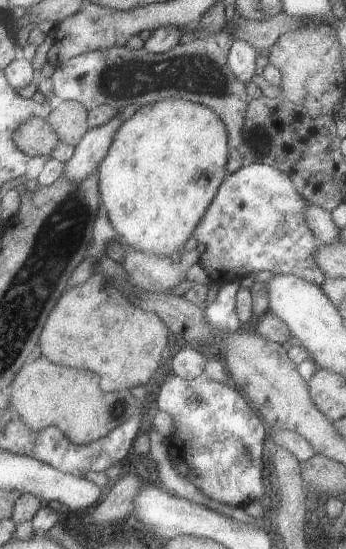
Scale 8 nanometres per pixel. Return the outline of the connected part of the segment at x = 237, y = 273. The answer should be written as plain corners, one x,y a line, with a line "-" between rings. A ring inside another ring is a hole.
259,163
242,166
219,185
205,215
199,219
197,227
191,233
191,237
197,239
197,244
205,245
198,264
210,281
219,287
223,283
241,280
249,274
264,270
289,273
320,286
325,281
325,275
321,273
319,265
313,263
313,251
319,243
305,223
305,207
307,201
299,195
289,175
285,175
283,171

